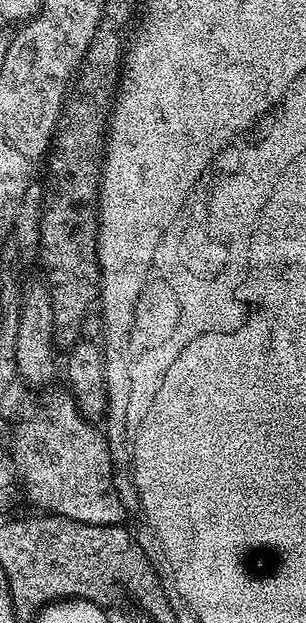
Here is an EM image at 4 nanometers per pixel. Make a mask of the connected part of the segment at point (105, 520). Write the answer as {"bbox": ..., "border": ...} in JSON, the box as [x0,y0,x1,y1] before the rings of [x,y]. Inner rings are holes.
{"bbox":[17,393,122,526],"border":[[[72,393],[63,395],[61,416],[47,416],[45,420],[35,420],[33,424],[25,424],[17,436],[17,456],[19,468],[25,476],[27,488],[25,498],[37,507],[38,511],[73,519],[87,525],[112,526],[122,521],[122,509],[116,506],[112,491],[109,489],[111,478],[111,461],[108,448],[99,443],[98,435],[94,434],[91,424],[78,410]]]}

